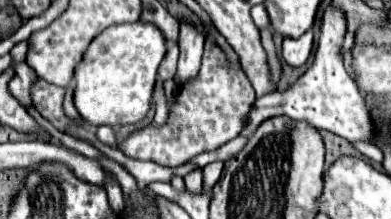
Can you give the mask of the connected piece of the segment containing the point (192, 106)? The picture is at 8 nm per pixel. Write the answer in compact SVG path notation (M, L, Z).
M206 37L200 73L196 75L196 81L188 81L188 85L178 87L176 103L172 105L168 121L162 127L148 125L130 133L124 143L116 145L116 149L130 159L154 161L164 167L180 167L196 155L214 151L230 139L238 137L246 127L254 99L254 89L240 65L230 63L224 49L216 41Z

